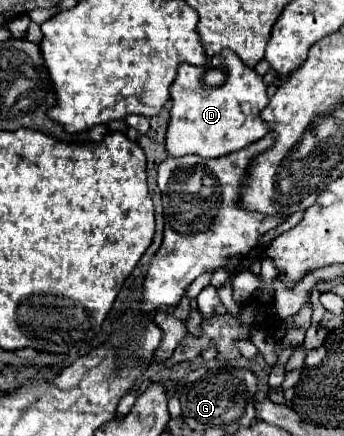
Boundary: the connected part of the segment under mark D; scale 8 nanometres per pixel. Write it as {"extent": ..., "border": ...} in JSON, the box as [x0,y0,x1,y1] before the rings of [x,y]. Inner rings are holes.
{"extent":[165,50,269,158],"border":[[[223,50],[221,54],[213,56],[207,66],[181,64],[177,78],[169,88],[169,94],[171,118],[165,134],[165,150],[173,158],[187,154],[197,154],[201,158],[219,158],[253,144],[269,132],[269,126],[265,126],[265,122],[261,122],[259,118],[261,110],[269,102],[267,86],[253,68],[245,66],[241,58],[233,54],[233,50]],[[207,68],[219,68],[225,74],[225,82],[215,88],[203,86],[203,74],[207,72]]]}

